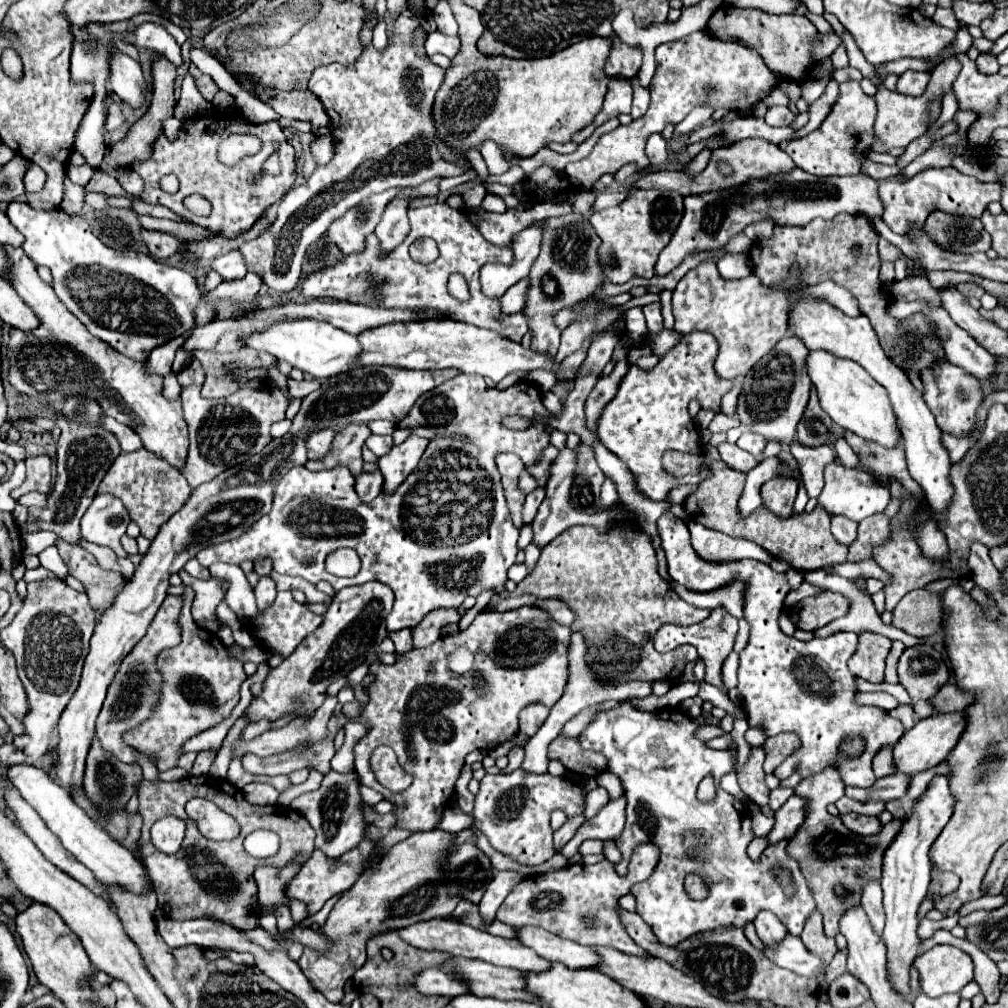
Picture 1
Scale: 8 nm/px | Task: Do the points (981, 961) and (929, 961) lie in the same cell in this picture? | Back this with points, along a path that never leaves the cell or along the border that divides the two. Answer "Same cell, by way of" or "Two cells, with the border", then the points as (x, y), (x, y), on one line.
Two cells, with the border (922, 950), (928, 951), (934, 946), (945, 944), (955, 946), (967, 952), (974, 964), (973, 979)

